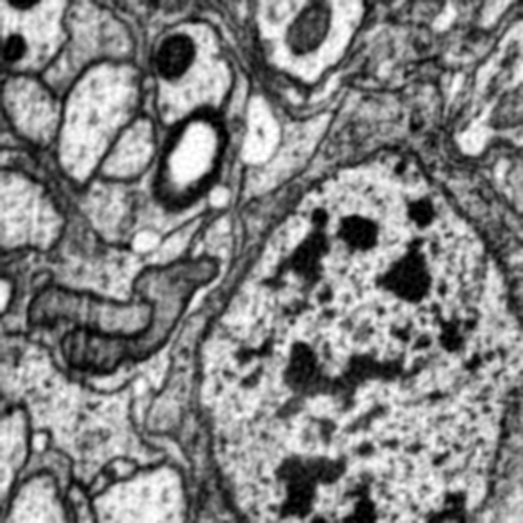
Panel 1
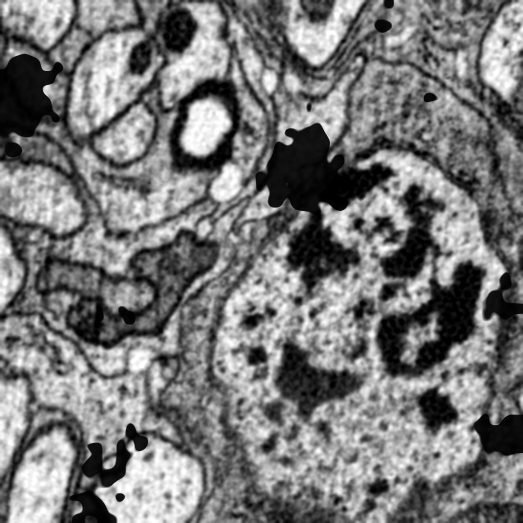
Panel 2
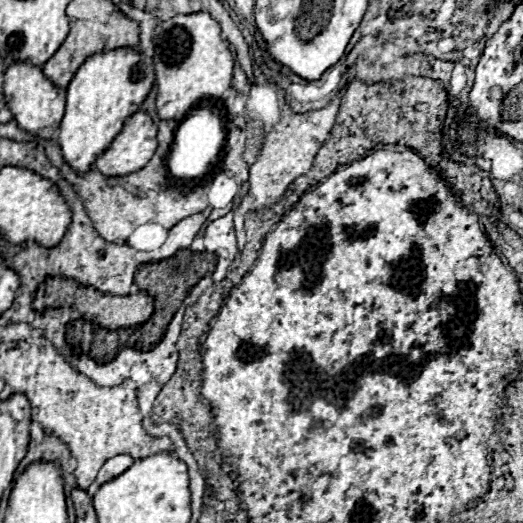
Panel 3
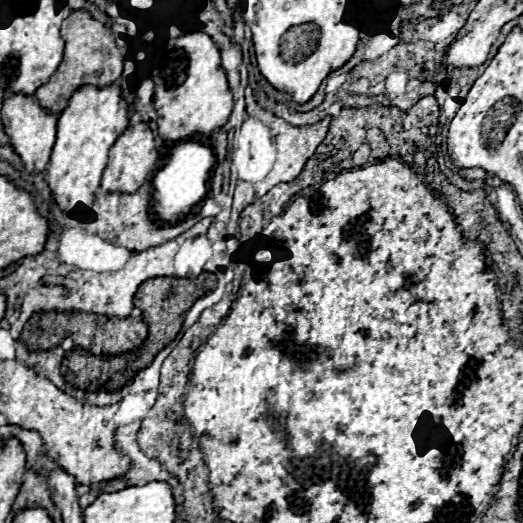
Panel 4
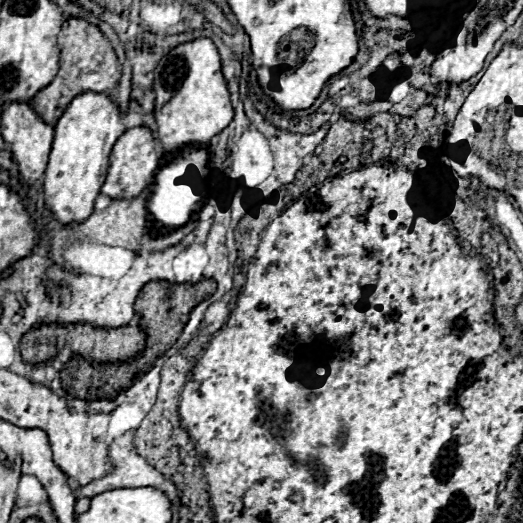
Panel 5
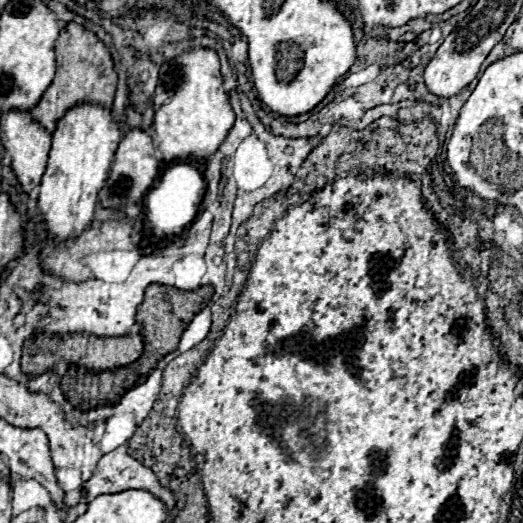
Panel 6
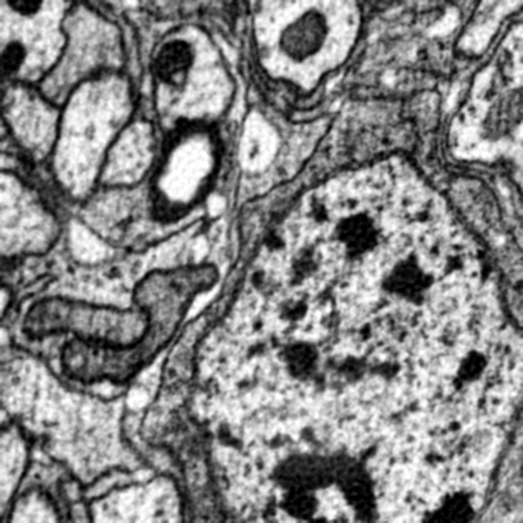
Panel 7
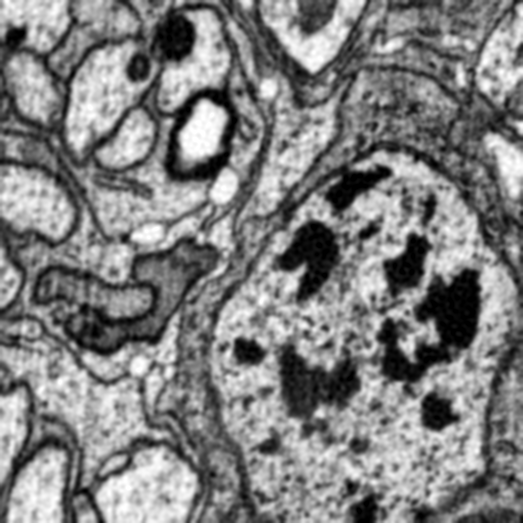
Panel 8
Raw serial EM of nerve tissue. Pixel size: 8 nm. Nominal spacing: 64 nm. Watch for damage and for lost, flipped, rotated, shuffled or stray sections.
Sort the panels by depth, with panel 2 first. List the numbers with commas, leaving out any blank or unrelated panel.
2, 8, 3, 1, 7, 4, 5, 6

